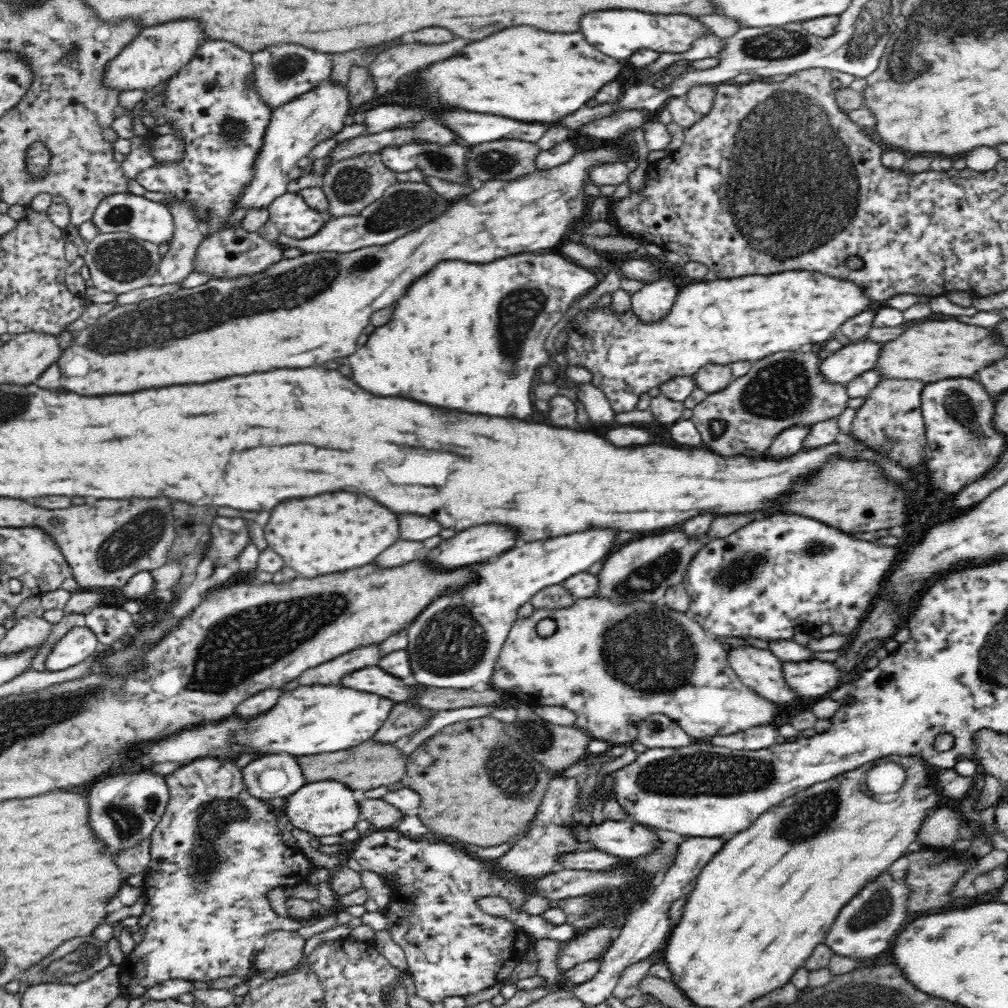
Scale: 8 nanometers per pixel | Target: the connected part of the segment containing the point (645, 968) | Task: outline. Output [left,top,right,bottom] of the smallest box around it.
[613,950,663,1000]

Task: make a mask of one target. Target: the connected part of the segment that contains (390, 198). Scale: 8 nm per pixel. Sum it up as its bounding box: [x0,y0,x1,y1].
[274,183,452,253]

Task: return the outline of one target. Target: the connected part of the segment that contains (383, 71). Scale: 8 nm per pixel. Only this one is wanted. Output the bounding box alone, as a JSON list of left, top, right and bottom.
[366,38,468,96]

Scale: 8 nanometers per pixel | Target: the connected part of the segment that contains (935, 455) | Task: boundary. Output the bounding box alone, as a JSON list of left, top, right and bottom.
[921,378,1006,496]

